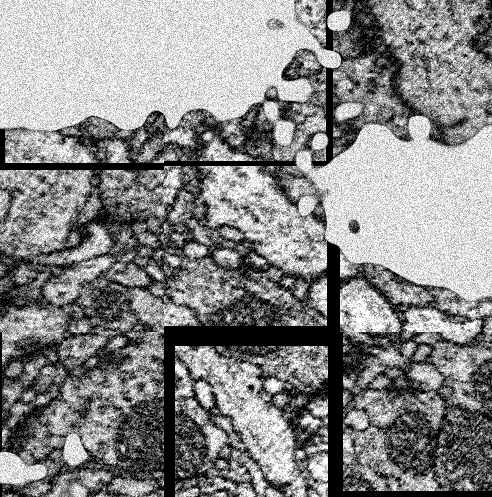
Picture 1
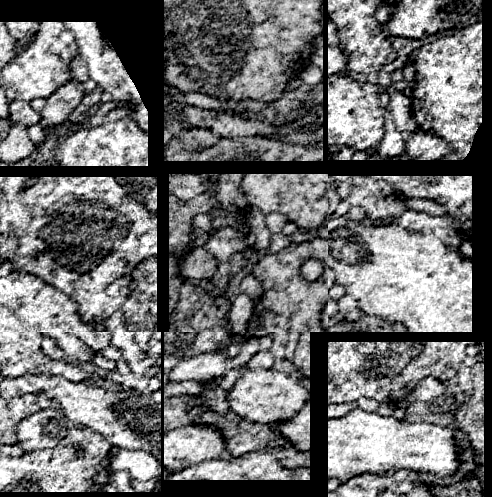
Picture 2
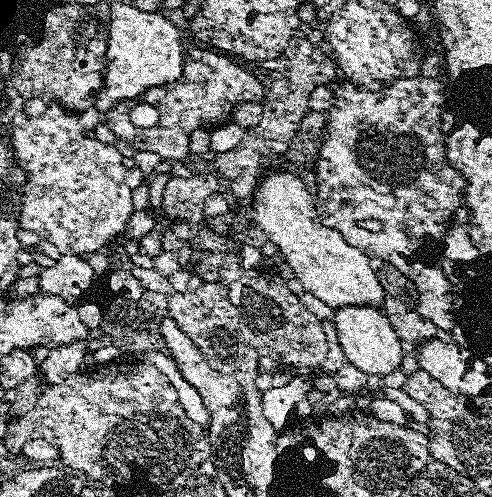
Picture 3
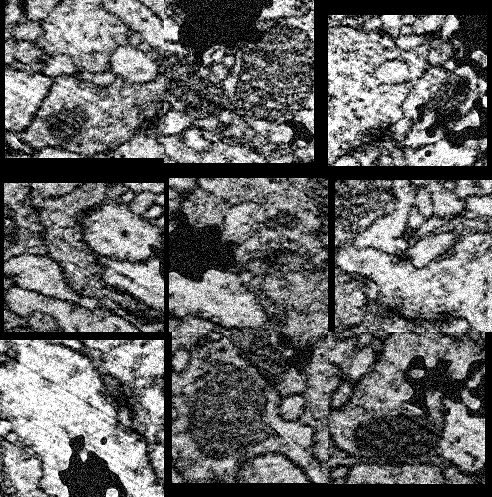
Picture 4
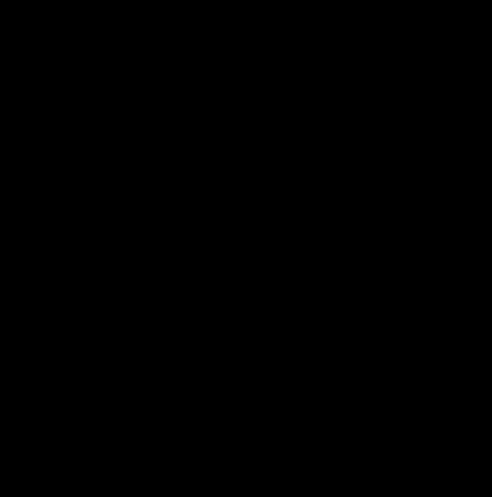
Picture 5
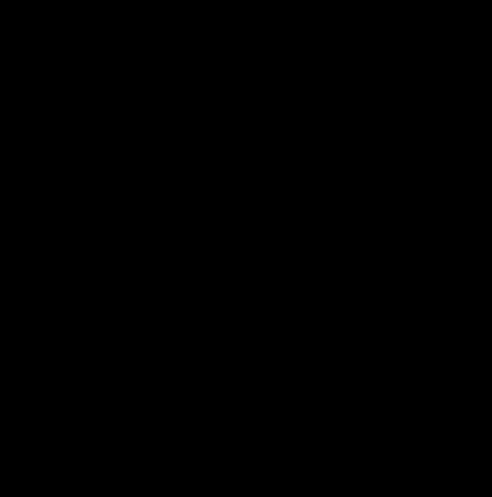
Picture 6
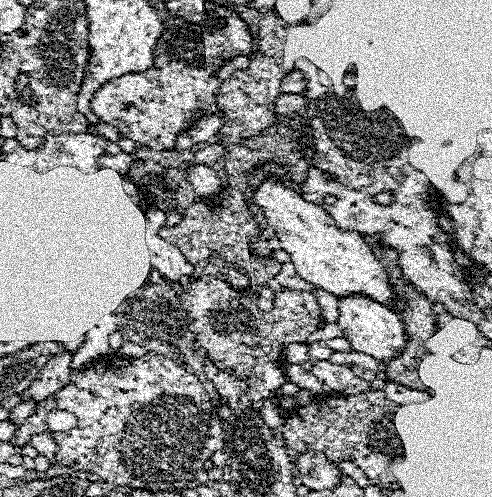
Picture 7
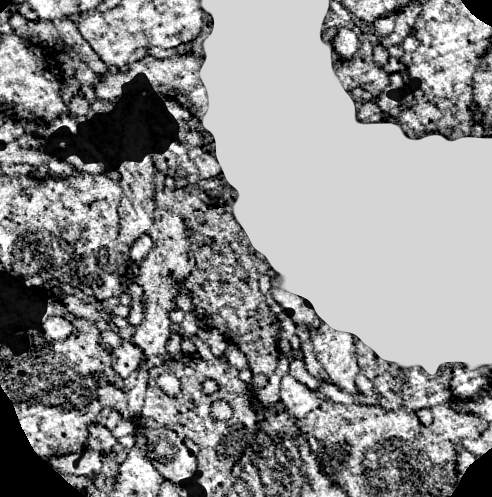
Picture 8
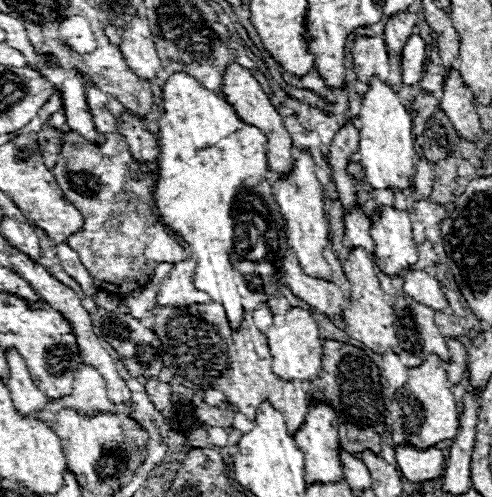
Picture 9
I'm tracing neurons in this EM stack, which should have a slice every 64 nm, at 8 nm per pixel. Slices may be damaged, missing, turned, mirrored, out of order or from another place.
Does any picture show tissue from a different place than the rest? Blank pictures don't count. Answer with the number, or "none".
9

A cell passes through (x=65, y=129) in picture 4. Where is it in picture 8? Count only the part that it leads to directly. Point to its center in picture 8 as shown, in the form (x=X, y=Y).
(x=222, y=444)

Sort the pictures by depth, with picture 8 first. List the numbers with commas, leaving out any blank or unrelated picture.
8, 1, 3, 2, 7, 4

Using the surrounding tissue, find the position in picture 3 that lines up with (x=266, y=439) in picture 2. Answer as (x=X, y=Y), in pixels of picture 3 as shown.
(x=404, y=319)

